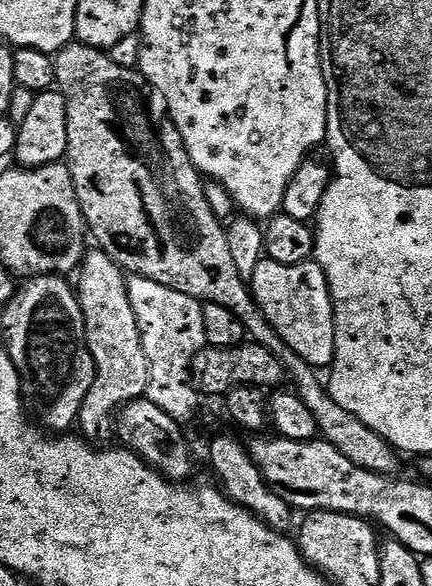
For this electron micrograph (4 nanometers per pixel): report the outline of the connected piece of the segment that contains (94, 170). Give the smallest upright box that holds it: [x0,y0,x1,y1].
[54,41,400,476]

